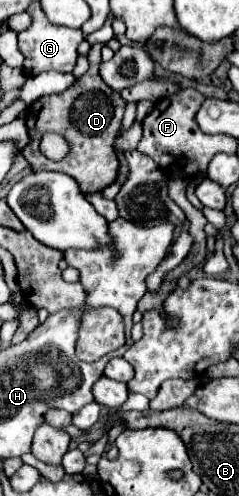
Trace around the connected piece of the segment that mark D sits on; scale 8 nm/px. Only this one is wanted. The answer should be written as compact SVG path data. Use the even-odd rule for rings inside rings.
M95 44L91 46L88 53L89 71L75 79L75 83L65 89L63 93L57 95L47 95L39 99L39 109L37 109L37 119L35 125L29 127L29 145L23 149L23 157L31 163L35 171L61 171L71 175L81 191L95 193L103 191L107 185L115 183L117 171L119 171L119 161L113 151L113 139L119 133L123 111L125 111L125 101L117 91L113 91L109 85L103 83L99 75L99 65L102 62L101 50L104 44ZM45 133L57 133L67 139L69 143L69 153L61 161L51 161L39 151L41 137Z

